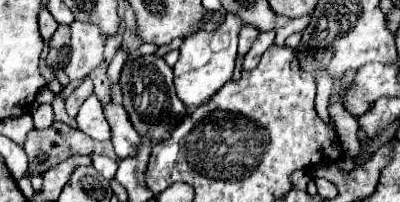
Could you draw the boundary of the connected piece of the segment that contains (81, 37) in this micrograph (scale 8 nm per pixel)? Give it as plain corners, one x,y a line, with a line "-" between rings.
73,20
71,24
71,62
65,68
71,80
87,76
103,58
103,34
95,24

